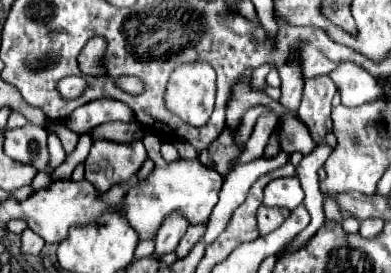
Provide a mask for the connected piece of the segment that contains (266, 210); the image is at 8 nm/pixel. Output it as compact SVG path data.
M261 206L257 210L257 224L259 224L259 234L265 236L273 230L277 230L277 226L281 226L281 222L289 216L289 210L285 208L269 208L269 206Z

